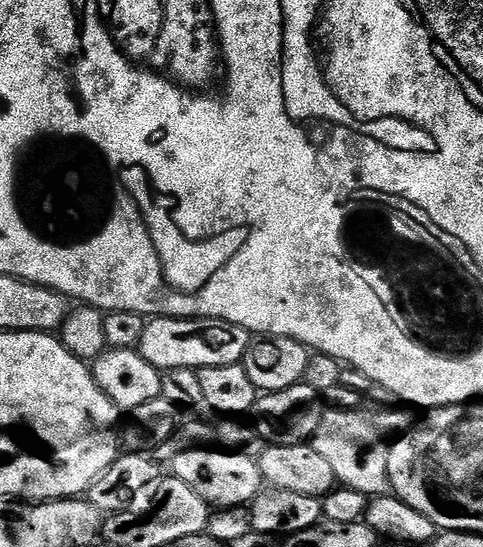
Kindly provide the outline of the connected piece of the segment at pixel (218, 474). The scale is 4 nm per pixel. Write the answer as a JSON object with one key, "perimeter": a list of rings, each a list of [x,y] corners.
{"perimeter":[[[212,446],[178,454],[172,459],[170,472],[182,482],[186,482],[186,486],[190,486],[190,490],[194,490],[198,498],[202,498],[216,510],[251,505],[252,499],[262,490],[260,465],[253,457],[243,456],[241,452],[217,450]]]}

